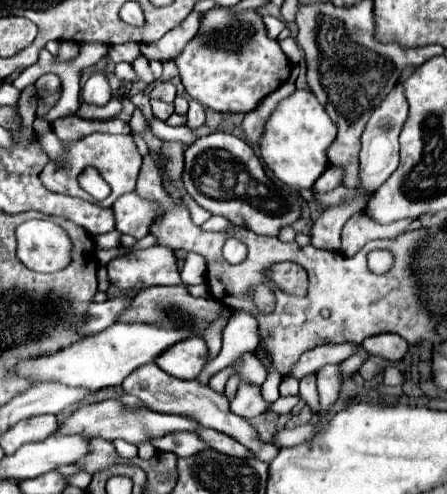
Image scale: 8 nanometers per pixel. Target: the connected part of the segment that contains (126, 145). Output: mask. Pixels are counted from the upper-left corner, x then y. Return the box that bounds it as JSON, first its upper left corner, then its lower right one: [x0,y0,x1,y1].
[38,131,142,207]

